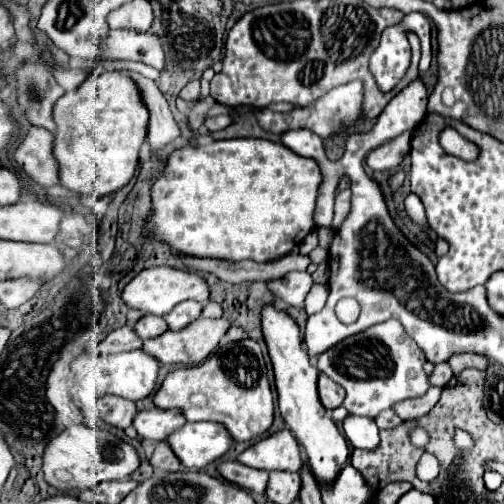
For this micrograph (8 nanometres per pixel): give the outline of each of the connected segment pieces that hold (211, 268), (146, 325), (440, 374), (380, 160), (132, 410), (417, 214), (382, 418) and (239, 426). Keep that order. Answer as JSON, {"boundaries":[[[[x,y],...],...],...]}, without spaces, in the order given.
{"boundaries":[[[[177,254],[177,256],[183,260],[187,268],[193,268],[199,272],[211,272],[229,284],[241,284],[247,280],[269,282],[269,280],[285,276],[291,270],[307,270],[307,266],[311,264],[311,258],[303,254],[287,254],[273,262],[253,262],[253,260],[233,262],[233,260],[197,258],[197,256],[185,256],[185,254]]],[[[145,314],[137,324],[135,324],[135,332],[137,336],[145,342],[149,338],[155,338],[159,334],[163,334],[167,330],[167,324],[165,320],[161,320],[161,316],[155,316],[155,314]]],[[[441,362],[441,364],[435,364],[435,370],[429,376],[429,382],[431,382],[431,386],[445,386],[451,378],[453,378],[453,372],[451,372],[449,364]]],[[[413,130],[403,132],[395,140],[375,148],[373,152],[369,152],[367,166],[373,171],[397,170],[401,160],[403,160],[403,154],[409,150],[411,136],[413,136]]],[[[103,396],[101,400],[101,420],[117,426],[117,428],[127,428],[133,422],[133,416],[137,414],[137,406],[133,400],[117,398],[117,396]]],[[[409,194],[409,196],[405,198],[405,210],[407,210],[407,214],[413,218],[413,222],[417,222],[419,226],[425,226],[425,224],[427,224],[425,208],[423,208],[421,200],[419,200],[415,194]]],[[[385,410],[385,412],[381,412],[381,414],[375,418],[375,422],[377,422],[377,426],[379,426],[381,430],[391,430],[391,428],[397,428],[403,420],[401,420],[393,410]]],[[[245,338],[219,348],[197,366],[169,372],[159,392],[155,394],[155,406],[163,410],[181,408],[189,422],[221,422],[237,442],[265,434],[273,424],[273,394],[261,346],[255,340]]]]}

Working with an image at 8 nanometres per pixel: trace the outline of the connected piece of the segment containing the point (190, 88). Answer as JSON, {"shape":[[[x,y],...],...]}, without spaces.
{"shape":[[[191,80],[179,94],[179,98],[183,98],[185,102],[195,102],[199,98],[199,80]]]}

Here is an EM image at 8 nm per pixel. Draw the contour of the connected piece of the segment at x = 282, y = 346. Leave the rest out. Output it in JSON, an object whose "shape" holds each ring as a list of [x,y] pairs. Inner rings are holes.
{"shape":[[[273,306],[263,308],[261,326],[263,326],[263,336],[265,336],[265,342],[269,348],[269,356],[273,362],[273,370],[275,370],[279,412],[281,412],[283,420],[287,422],[289,430],[293,430],[295,438],[305,448],[307,464],[309,464],[309,470],[313,472],[315,480],[321,486],[333,484],[333,480],[337,480],[341,468],[349,460],[349,444],[337,430],[335,422],[329,418],[325,406],[321,404],[321,398],[317,396],[319,370],[309,362],[309,356],[301,346],[299,326],[295,324],[295,320],[289,314],[285,314]]]}

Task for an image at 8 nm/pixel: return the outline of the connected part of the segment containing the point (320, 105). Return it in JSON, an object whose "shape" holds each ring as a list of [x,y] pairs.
{"shape":[[[349,82],[345,86],[337,86],[335,90],[327,92],[317,102],[313,102],[313,104],[309,104],[305,108],[295,106],[291,112],[285,112],[285,114],[277,114],[277,112],[271,112],[269,108],[263,108],[263,110],[257,110],[255,116],[257,116],[259,124],[261,124],[261,128],[267,130],[267,132],[283,134],[283,132],[287,132],[291,128],[309,128],[309,130],[317,132],[319,136],[323,136],[327,140],[343,124],[351,126],[355,120],[359,120],[359,116],[361,116],[361,100],[363,100],[363,84],[361,82]]]}

